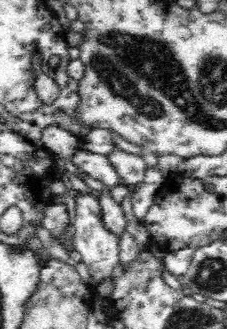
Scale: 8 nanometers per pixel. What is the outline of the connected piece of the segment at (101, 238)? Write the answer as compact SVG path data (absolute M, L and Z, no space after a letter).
M77 192L75 198L75 219L73 226L75 233L73 234L73 248L81 254L81 260L86 264L92 278L99 284L110 277L112 268L119 263L120 254L120 235L112 232L110 228L104 224L102 216L102 207L98 203L96 193L84 194Z

